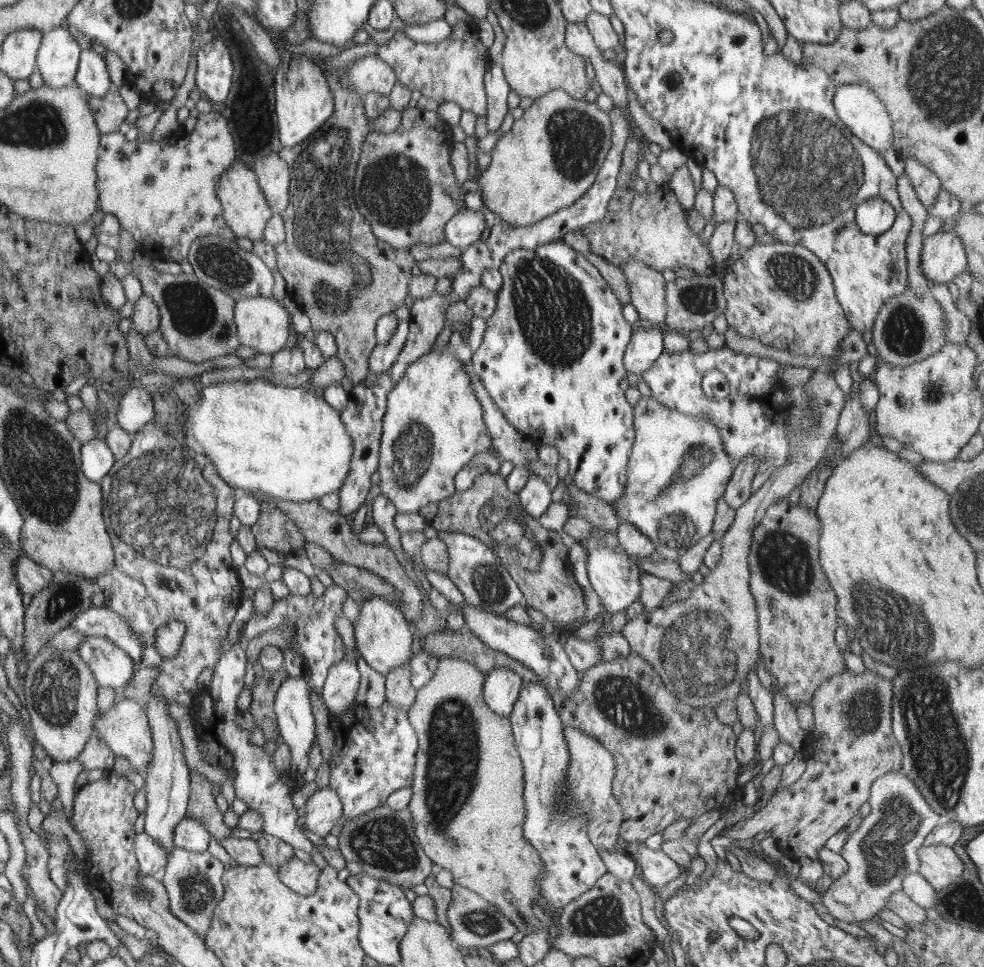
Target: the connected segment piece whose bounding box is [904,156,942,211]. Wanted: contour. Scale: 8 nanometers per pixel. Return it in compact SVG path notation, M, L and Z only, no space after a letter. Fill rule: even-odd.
M911 156L905 158L904 173L912 181L917 197L925 206L925 209L930 210L936 204L936 196L938 196L942 187L937 174Z

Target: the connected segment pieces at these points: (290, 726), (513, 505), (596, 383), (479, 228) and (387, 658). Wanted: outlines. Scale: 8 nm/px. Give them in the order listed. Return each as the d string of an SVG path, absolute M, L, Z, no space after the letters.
M286 675L275 696L275 713L279 722L279 736L281 741L289 746L290 763L293 771L304 773L308 768L308 752L316 740L316 726L312 704L308 698L308 686L304 676L294 677Z
M481 469L471 488L466 491L456 491L444 501L420 509L418 514L424 518L427 525L434 526L436 531L461 533L490 547L492 554L502 563L502 567L506 568L517 582L519 589L523 592L524 603L540 610L542 615L545 615L557 627L585 619L587 607L584 592L572 574L569 550L562 542L560 532L544 529L536 518L529 517L520 504L519 496L507 489L502 476L489 474L485 469Z
M563 239L560 241L546 243L534 250L516 249L510 251L501 262L499 272L503 277L503 285L498 292L494 314L487 320L484 338L480 347L471 358L473 371L482 381L484 388L488 391L490 398L504 413L506 420L521 433L535 441L538 446L550 445L560 451L560 456L567 458L570 466L567 482L588 496L596 496L604 500L611 507L618 504L626 490L626 476L628 474L629 454L635 439L635 428L633 425L633 409L625 392L620 389L619 382L627 374L623 365L623 356L630 342L632 328L630 323L623 317L623 304L613 293L611 286L604 281L604 277L593 264L590 264L579 252L570 248Z
M463 210L448 222L447 239L450 244L465 250L474 245L484 230L486 230L486 219L482 211Z
M372 597L360 604L360 617L354 623L355 639L362 658L376 672L388 674L393 668L407 664L413 656L413 630L403 614L382 597Z

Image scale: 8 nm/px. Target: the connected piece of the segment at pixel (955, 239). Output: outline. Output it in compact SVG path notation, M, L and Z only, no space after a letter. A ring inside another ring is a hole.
M952 231L937 232L923 239L923 251L921 254L922 274L928 283L947 285L954 276L967 270L967 254L961 238Z

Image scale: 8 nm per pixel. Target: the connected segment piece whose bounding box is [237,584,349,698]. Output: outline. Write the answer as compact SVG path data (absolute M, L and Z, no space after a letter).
M336 584L329 586L320 598L313 593L304 596L290 594L278 602L275 601L266 616L253 615L242 626L237 642L240 645L245 645L252 638L276 630L286 621L293 622L296 627L295 635L291 640L291 649L294 654L298 654L302 658L312 690L317 692L320 698L323 698L323 684L330 667L345 658L345 644L334 623L336 623L336 617L342 614L342 605L348 597L348 591Z

